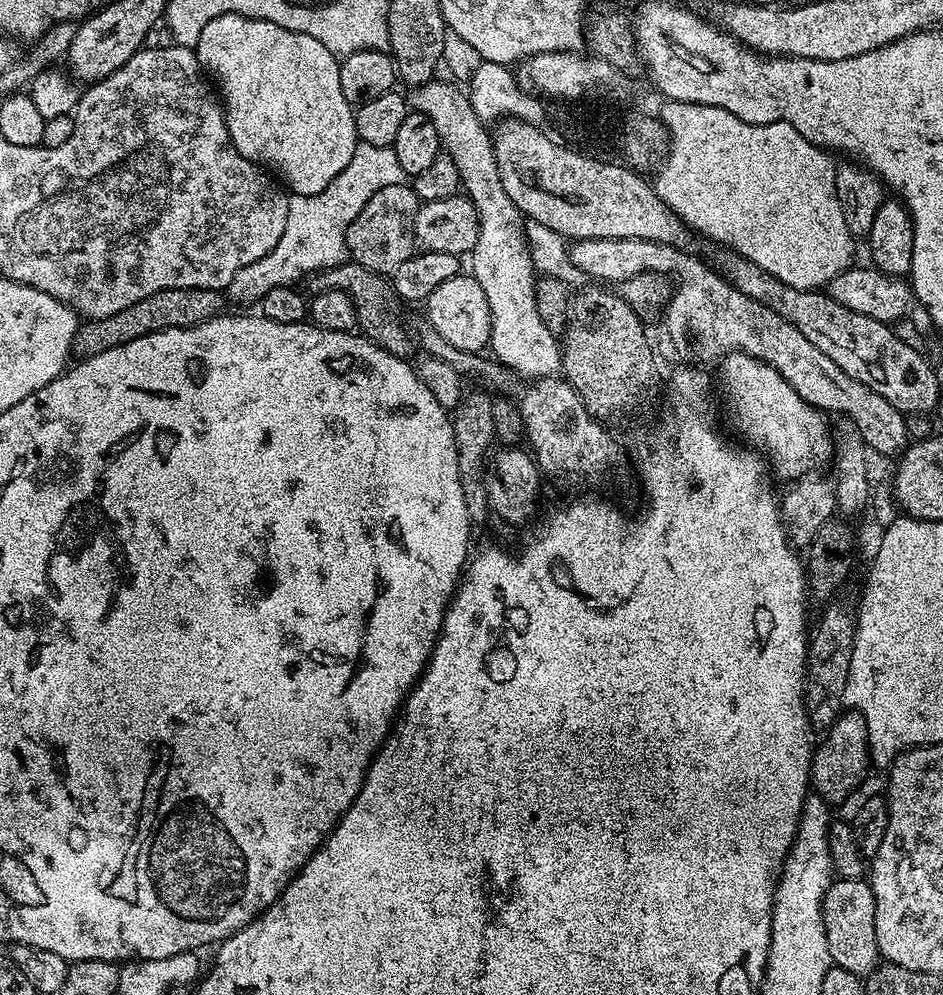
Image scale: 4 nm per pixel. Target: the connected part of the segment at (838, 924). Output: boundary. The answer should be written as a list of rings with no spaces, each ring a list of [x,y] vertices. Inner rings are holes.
[[[833,879],[826,890],[826,898],[822,902],[822,918],[826,926],[826,942],[830,946],[833,965],[842,970],[850,970],[850,974],[867,978],[881,963],[882,957],[878,950],[878,934],[874,934],[874,894],[872,885],[867,879],[845,880]]]

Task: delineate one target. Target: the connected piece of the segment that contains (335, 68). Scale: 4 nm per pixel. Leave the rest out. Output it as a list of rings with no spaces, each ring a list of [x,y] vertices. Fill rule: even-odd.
[[[231,12],[202,26],[194,51],[218,89],[228,133],[242,158],[271,170],[297,196],[326,190],[346,168],[358,143],[356,114],[342,94],[340,60],[318,38]]]

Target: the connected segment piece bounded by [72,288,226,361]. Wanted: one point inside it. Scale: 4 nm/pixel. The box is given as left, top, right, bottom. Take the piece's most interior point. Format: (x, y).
(178, 307)

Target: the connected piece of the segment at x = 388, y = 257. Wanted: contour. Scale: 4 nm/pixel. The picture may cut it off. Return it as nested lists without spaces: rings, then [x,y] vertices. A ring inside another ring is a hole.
[[[411,183],[386,186],[362,206],[358,218],[350,222],[346,230],[346,246],[353,264],[366,266],[366,270],[381,274],[391,274],[395,268],[402,266],[418,248],[416,237],[412,235],[416,212],[422,201],[416,197]]]

